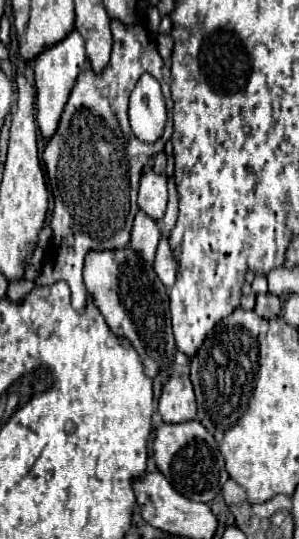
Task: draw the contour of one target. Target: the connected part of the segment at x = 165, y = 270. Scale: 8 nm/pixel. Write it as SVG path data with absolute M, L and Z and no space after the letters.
M162 237L160 245L158 245L156 259L154 259L154 271L166 287L174 285L174 281L176 281L176 261L174 261L174 255L172 255L172 249L170 249L166 237Z

